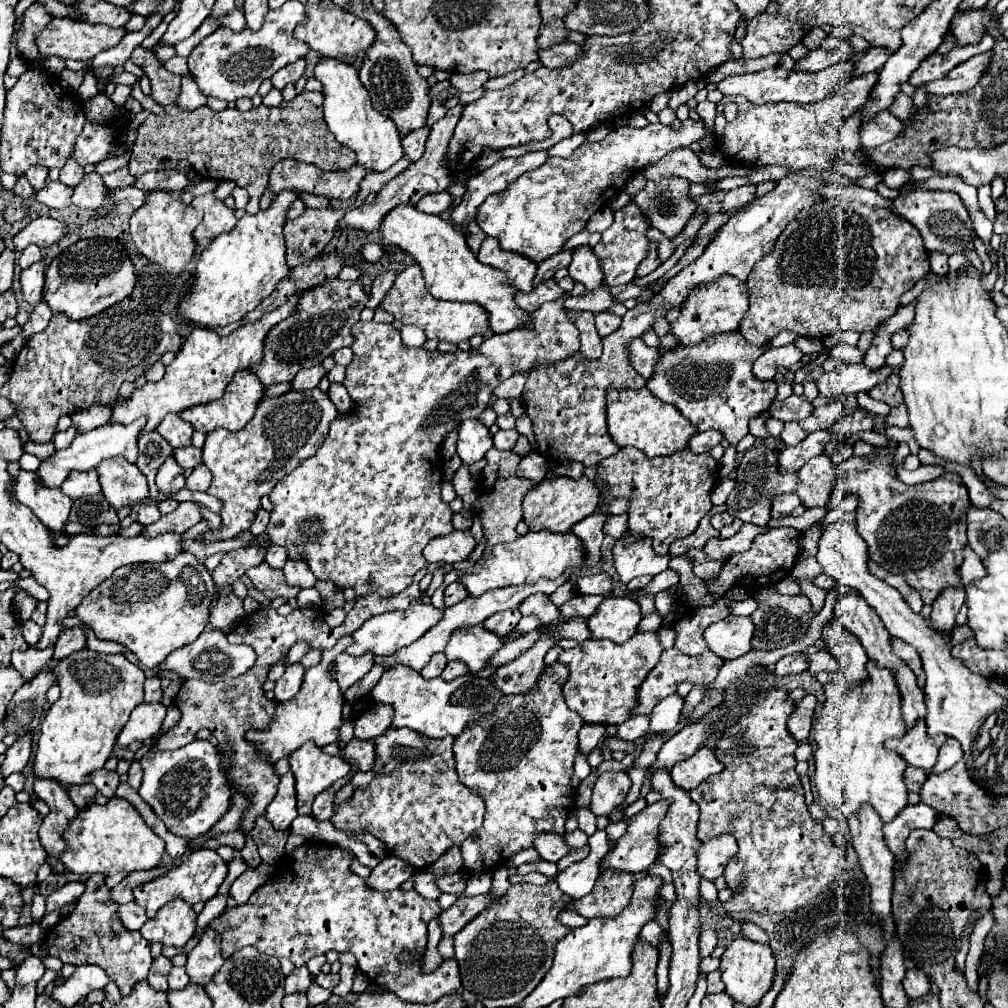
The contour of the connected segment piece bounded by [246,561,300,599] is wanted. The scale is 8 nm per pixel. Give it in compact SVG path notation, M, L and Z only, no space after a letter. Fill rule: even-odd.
M262 561L262 563L256 565L256 567L250 567L250 569L246 571L246 575L248 575L250 581L254 583L254 587L256 587L258 591L262 591L268 599L274 599L274 597L292 599L292 597L296 597L296 593L300 591L300 587L288 587L288 585L284 583L282 571L272 569L266 561Z

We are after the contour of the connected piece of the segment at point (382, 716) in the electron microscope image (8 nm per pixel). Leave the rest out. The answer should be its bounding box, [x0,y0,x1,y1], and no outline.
[354,703,394,739]

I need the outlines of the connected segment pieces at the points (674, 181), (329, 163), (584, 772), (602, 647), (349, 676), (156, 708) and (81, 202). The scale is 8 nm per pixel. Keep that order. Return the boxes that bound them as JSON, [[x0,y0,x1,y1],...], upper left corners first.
[[632,177,694,237],[128,47,356,213],[574,751,592,779],[558,633,662,725],[334,651,374,691],[116,703,166,747],[72,173,106,211]]

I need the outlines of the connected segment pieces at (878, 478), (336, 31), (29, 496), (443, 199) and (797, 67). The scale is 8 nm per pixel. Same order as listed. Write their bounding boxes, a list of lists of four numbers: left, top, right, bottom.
[[834,447,986,605],[294,3,376,61],[12,471,72,535],[416,191,452,215],[794,49,852,73]]

